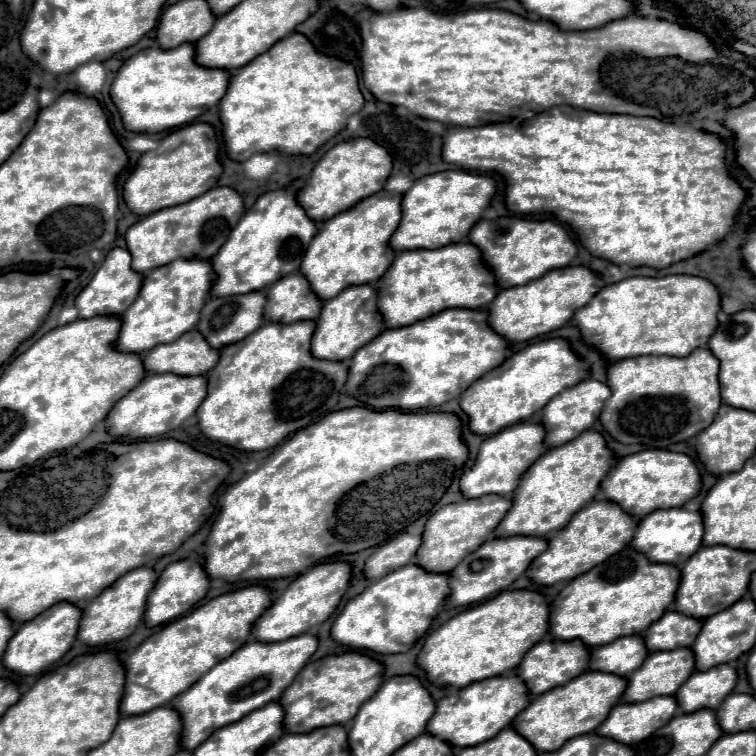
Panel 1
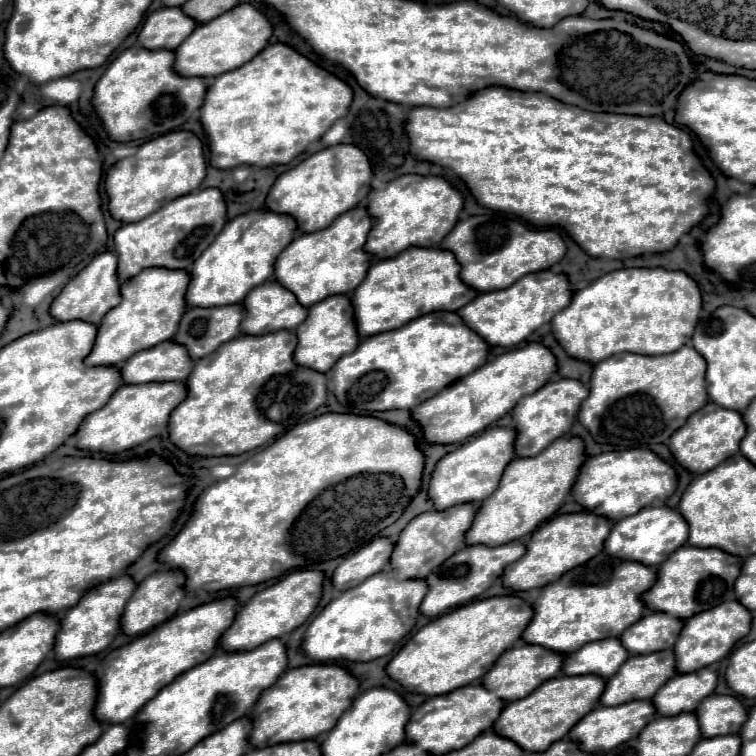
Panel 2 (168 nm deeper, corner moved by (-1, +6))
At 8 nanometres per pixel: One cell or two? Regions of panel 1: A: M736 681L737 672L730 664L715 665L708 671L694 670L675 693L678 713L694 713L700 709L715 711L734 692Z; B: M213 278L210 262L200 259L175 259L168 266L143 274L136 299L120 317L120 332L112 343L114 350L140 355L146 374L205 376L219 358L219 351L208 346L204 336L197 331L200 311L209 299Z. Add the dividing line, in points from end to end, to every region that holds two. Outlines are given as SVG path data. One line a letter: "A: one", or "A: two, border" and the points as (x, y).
A: one
B: two, border (196, 328), (187, 330), (172, 342), (163, 342), (152, 347), (141, 356)

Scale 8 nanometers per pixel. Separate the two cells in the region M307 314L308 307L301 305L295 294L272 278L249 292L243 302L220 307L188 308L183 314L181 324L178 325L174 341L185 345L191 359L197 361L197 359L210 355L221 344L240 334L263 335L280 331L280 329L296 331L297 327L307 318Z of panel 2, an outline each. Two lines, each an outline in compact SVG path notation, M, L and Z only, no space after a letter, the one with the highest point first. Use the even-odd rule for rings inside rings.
M274 278L249 292L243 303L246 315L241 322L241 334L245 335L263 335L280 329L296 331L308 314L308 307L301 305L295 294Z
M243 302L220 307L190 307L183 314L174 341L185 345L185 348L189 350L191 359L197 361L197 359L216 351L221 344L238 337L241 334L241 322L245 315L246 310Z

